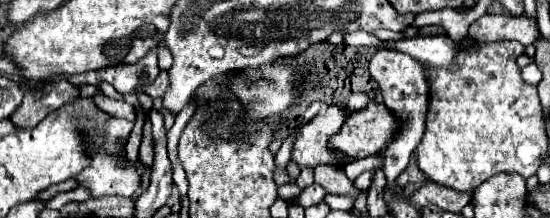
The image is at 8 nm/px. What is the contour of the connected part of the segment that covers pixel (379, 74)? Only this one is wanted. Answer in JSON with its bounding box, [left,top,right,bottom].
[370,49,428,185]

